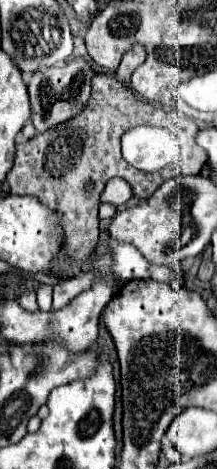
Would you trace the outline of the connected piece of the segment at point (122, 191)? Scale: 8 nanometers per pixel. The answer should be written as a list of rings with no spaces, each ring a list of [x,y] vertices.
[[[114,178],[106,184],[104,188],[104,194],[102,194],[102,202],[106,204],[114,204],[114,206],[122,206],[126,204],[128,200],[132,198],[132,190],[130,190],[130,184],[120,180],[120,178]]]

